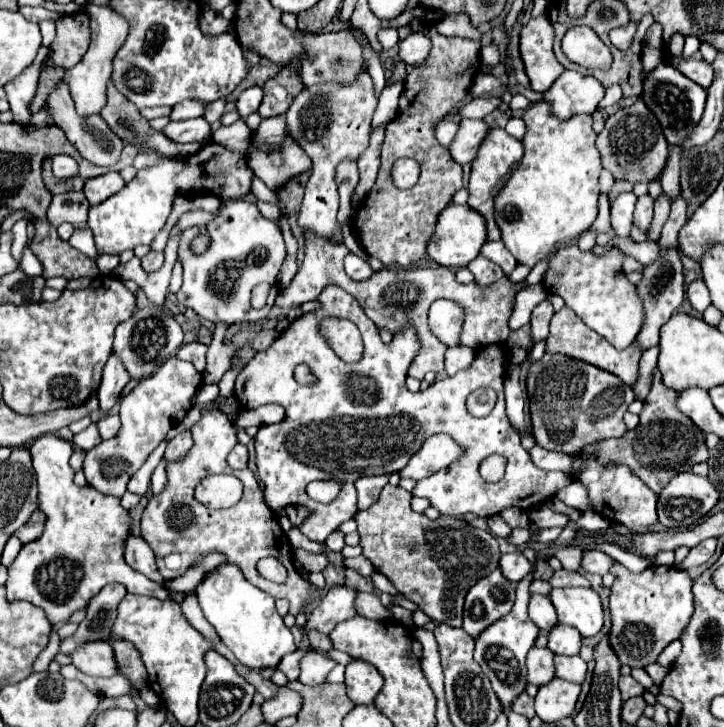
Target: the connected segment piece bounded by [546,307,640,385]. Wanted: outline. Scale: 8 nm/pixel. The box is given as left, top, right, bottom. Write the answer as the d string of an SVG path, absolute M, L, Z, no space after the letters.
M564 307L562 311L554 313L552 317L552 323L550 323L550 335L546 339L546 351L552 351L552 353L564 353L568 357L574 357L574 359L584 359L586 363L598 367L598 369L604 369L608 373L614 373L616 377L620 377L624 383L628 385L634 385L636 383L636 377L638 377L638 359L640 359L640 351L634 349L634 345L630 345L628 349L624 351L618 351L614 349L602 335L598 335L596 331L592 331L590 327L586 327L572 309Z

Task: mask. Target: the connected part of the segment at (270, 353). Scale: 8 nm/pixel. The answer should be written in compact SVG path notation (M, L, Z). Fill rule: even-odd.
M328 285L328 287L324 287L324 291L318 295L316 301L322 303L324 307L310 311L310 313L302 313L296 321L292 321L290 327L272 343L272 347L268 347L266 351L258 351L254 355L254 359L242 369L242 373L236 379L236 399L246 399L244 405L260 407L264 403L278 403L286 409L286 415L278 425L262 425L258 429L258 433L254 437L254 441L256 441L256 465L258 465L260 481L264 485L264 499L266 499L266 505L270 509L280 509L284 505L304 505L310 511L310 515L302 521L302 525L298 525L300 533L306 535L310 541L324 543L326 537L340 523L352 519L358 513L358 505L356 505L358 497L356 497L356 489L352 485L354 479L366 477L366 475L400 471L402 467L406 467L410 457L422 447L422 443L430 435L436 435L436 433L452 435L452 439L456 439L456 443L460 443L460 447L464 447L464 455L460 459L456 459L456 463L450 463L448 467L444 467L444 489L448 489L448 491L460 489L460 495L434 495L434 501L430 501L430 505L434 509L438 509L442 515L462 517L466 513L474 513L480 519L488 519L506 507L518 507L518 509L534 507L534 505L550 499L560 487L572 483L572 477L566 473L538 469L530 461L530 455L520 445L518 433L510 427L506 411L504 411L506 359L503 351L498 349L499 344L494 344L494 349L486 347L486 349L478 351L476 361L468 369L458 371L454 377L438 379L428 389L418 391L418 393L410 393L405 384L407 371L408 367L412 365L412 359L416 357L416 351L420 349L420 339L418 339L412 325L405 325L392 337L392 341L386 344L380 339L378 329L372 323L372 319L366 317L366 313L356 303L356 299L352 299L352 295L348 295L344 289ZM324 317L348 319L360 329L362 343L364 343L364 351L362 351L360 361L354 361L354 363L342 361L334 353L334 349L324 341L324 335L320 333L320 327L318 327ZM296 365L308 365L316 383L306 383L306 385L298 383L294 377ZM484 387L492 387L498 395L498 401L496 401L496 407L492 409L492 413L488 417L478 419L466 411L466 397L472 391L484 389ZM492 453L504 455L508 459L506 475L498 483L486 483L478 473L480 461ZM350 463L366 463L366 467L348 469ZM314 479L342 479L342 481L346 481L346 485L342 487L340 495L332 503L322 505L322 503L310 501L306 495L306 485Z

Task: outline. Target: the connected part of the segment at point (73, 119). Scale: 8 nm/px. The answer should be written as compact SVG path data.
M60 83L56 87L56 91L46 99L46 105L50 107L50 111L54 115L54 125L58 125L68 135L68 141L78 149L78 153L84 159L88 159L94 165L114 165L120 159L120 151L122 151L124 143L108 129L108 125L104 123L104 119L100 115L80 117L74 109L74 101L68 95L68 89L64 83Z

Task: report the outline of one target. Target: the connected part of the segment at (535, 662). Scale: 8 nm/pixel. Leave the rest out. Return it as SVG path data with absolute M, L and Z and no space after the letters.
M532 647L528 651L528 659L526 659L526 679L528 683L540 687L544 683L548 683L554 677L554 653L548 649L538 649Z

